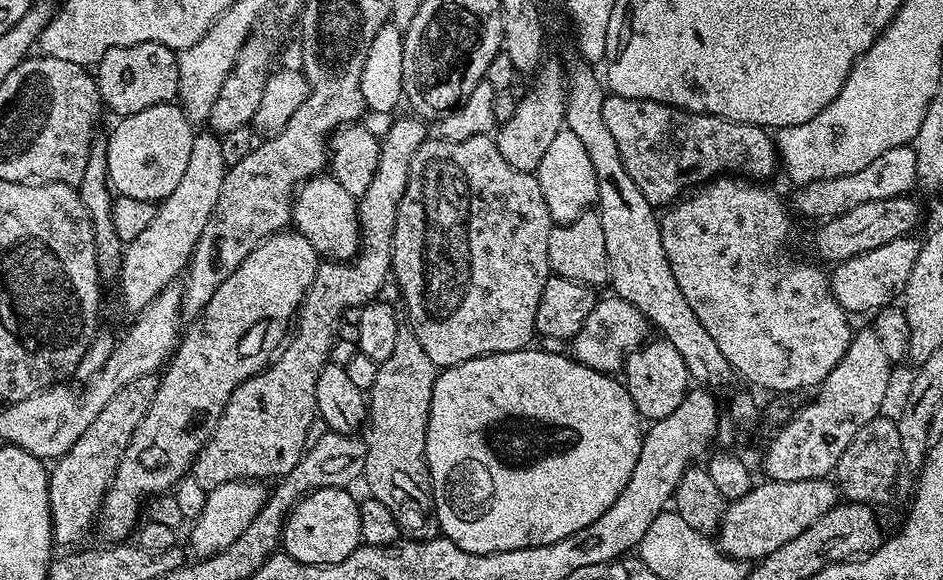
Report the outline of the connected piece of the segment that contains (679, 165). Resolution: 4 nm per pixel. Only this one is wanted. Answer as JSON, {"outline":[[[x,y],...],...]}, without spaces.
{"outline":[[[615,94],[605,95],[602,120],[610,129],[610,135],[618,146],[618,154],[622,154],[622,164],[626,166],[626,174],[634,178],[634,186],[642,190],[646,202],[650,202],[653,206],[661,206],[660,204],[671,206],[689,190],[707,185],[725,174],[739,174],[756,182],[764,182],[767,181],[767,176],[775,174],[776,164],[778,168],[776,141],[770,135],[769,129],[760,128],[757,124],[739,124],[721,116],[687,112],[662,102],[622,98]]]}

